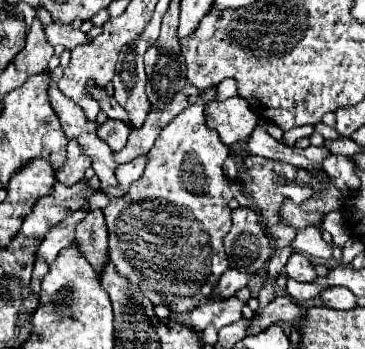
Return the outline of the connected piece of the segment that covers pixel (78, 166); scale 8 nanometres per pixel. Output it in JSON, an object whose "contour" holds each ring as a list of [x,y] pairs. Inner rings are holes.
{"contour":[[[72,140],[72,142],[68,142],[66,162],[56,172],[56,180],[66,186],[72,186],[72,184],[84,180],[84,172],[88,168],[90,168],[90,158],[82,152],[82,146],[76,140]]]}

